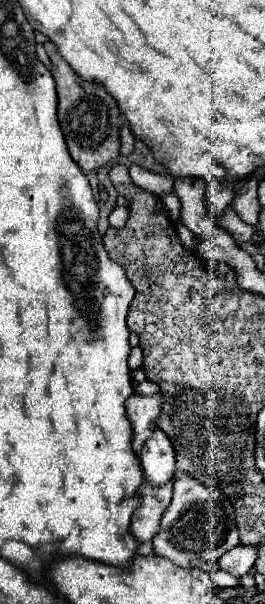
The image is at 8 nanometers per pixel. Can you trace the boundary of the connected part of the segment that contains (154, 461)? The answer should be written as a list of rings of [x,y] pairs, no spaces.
[[[156,428],[154,434],[144,442],[140,450],[140,466],[144,476],[154,484],[162,486],[174,476],[174,466],[176,466],[176,456],[174,448],[168,440],[168,436]]]

